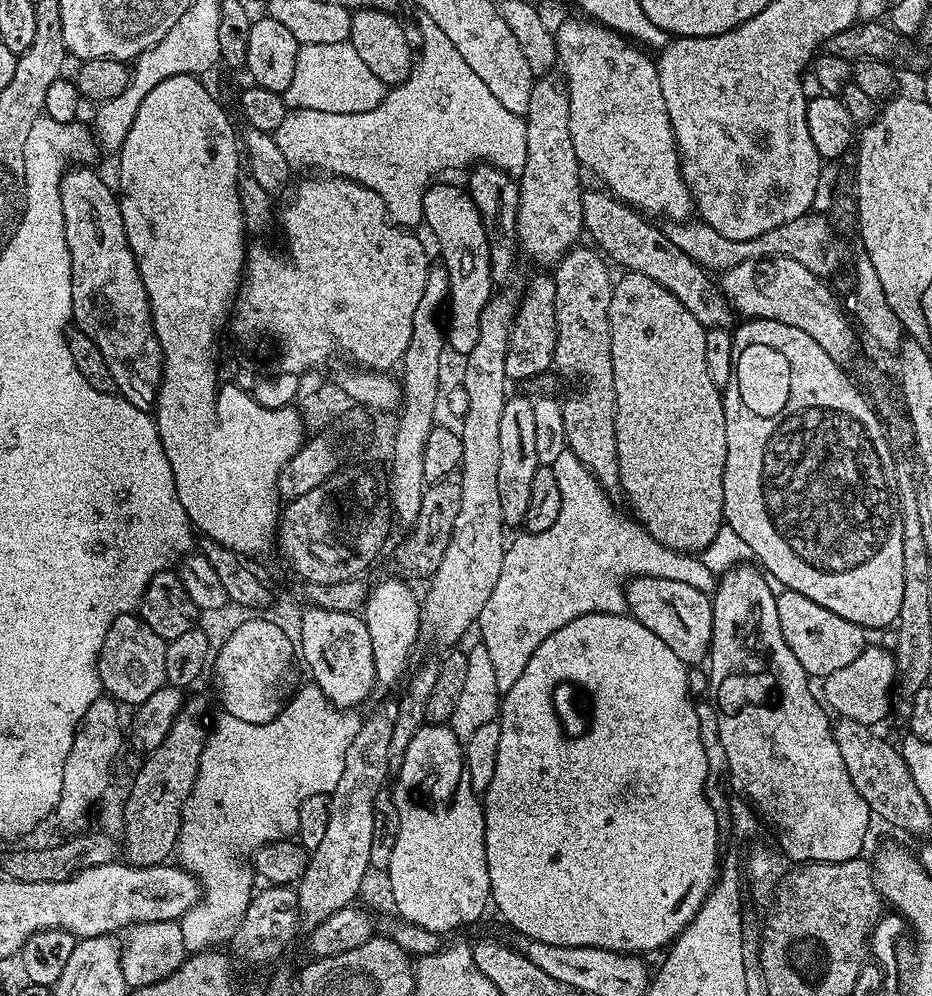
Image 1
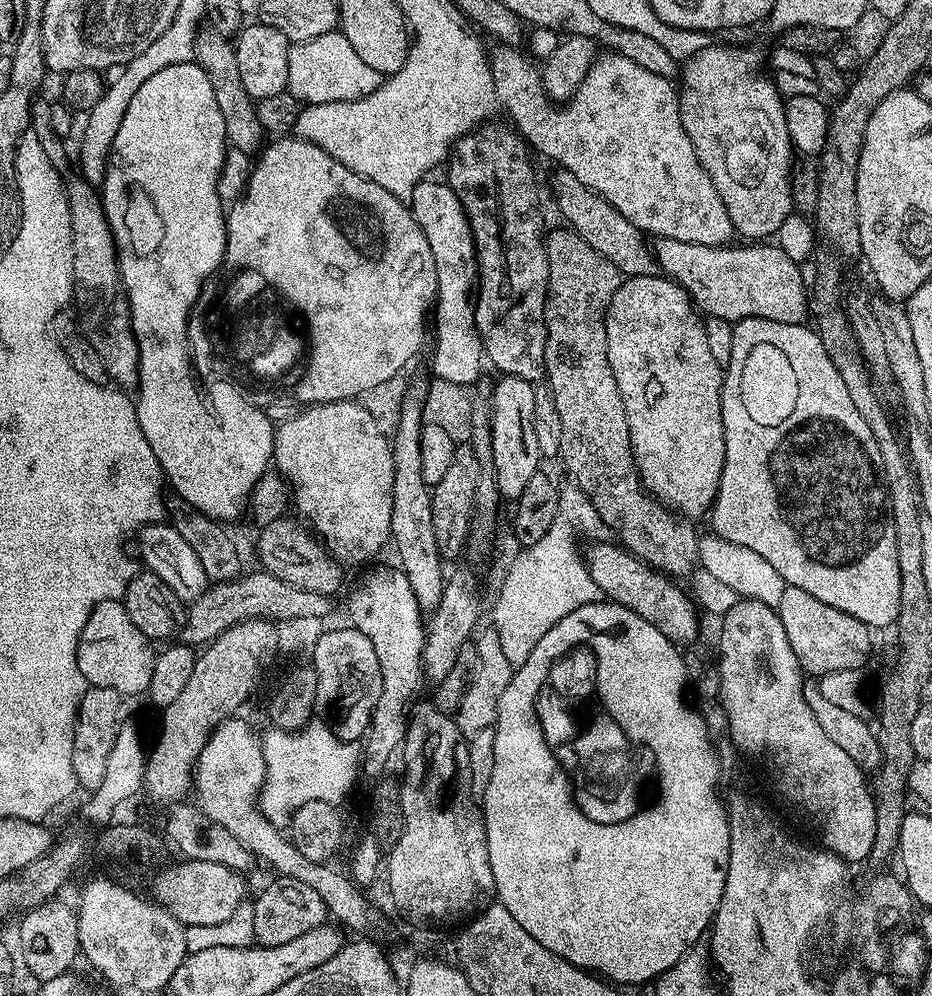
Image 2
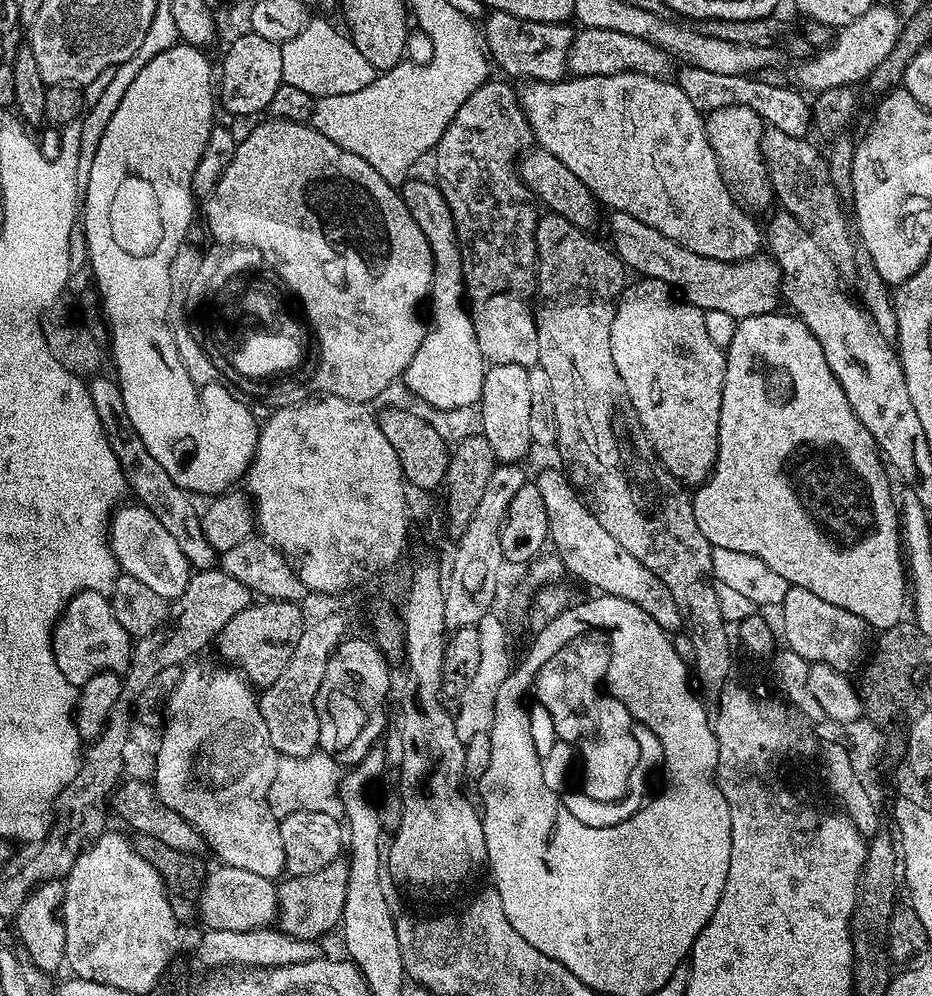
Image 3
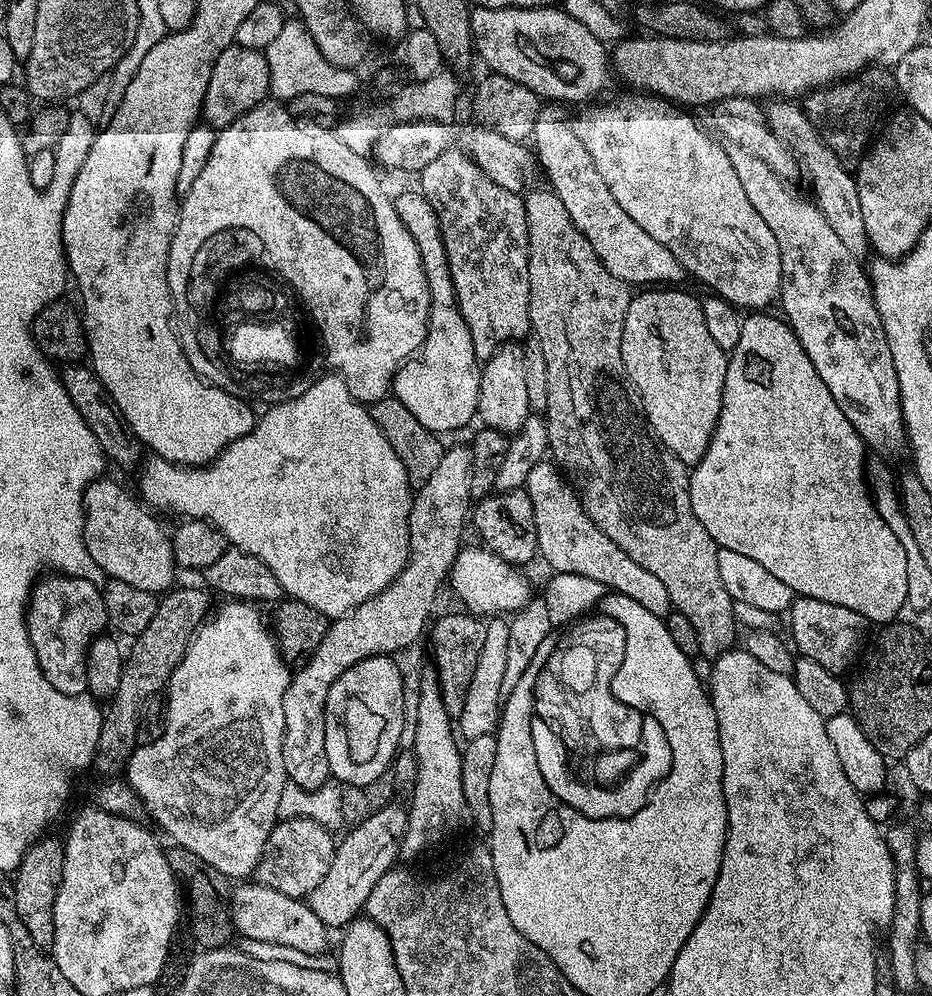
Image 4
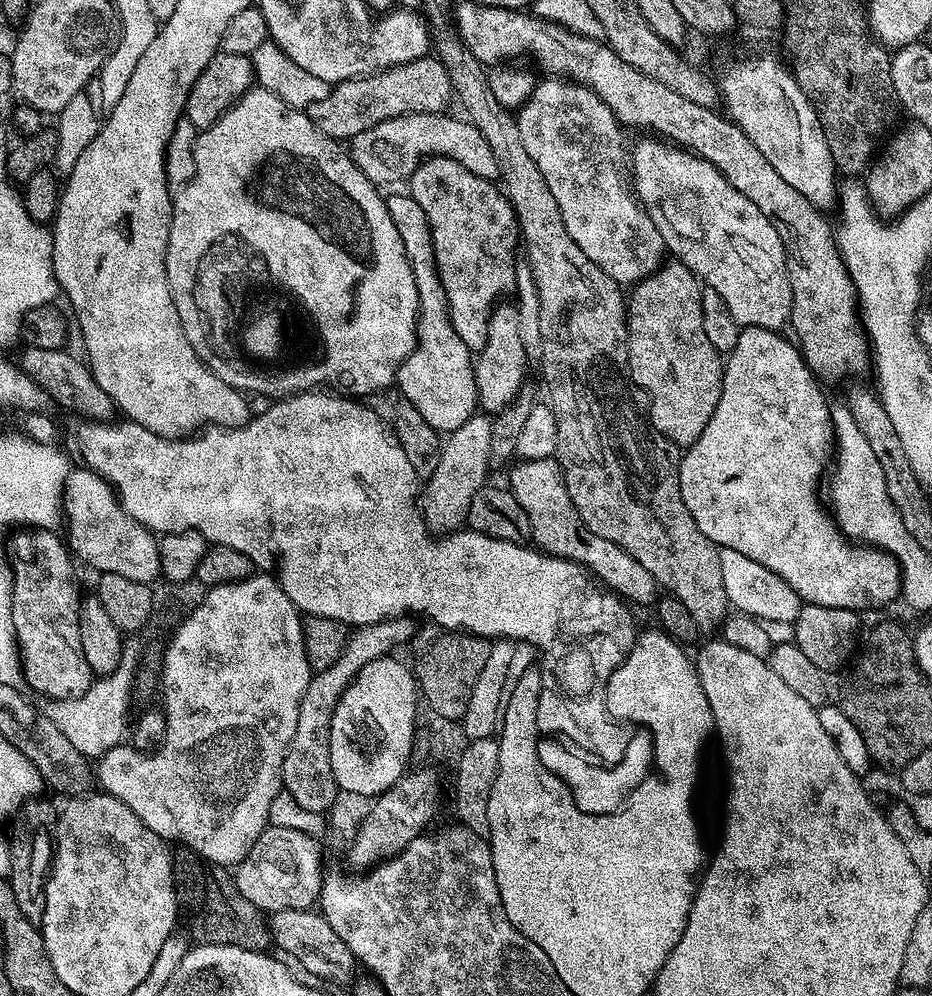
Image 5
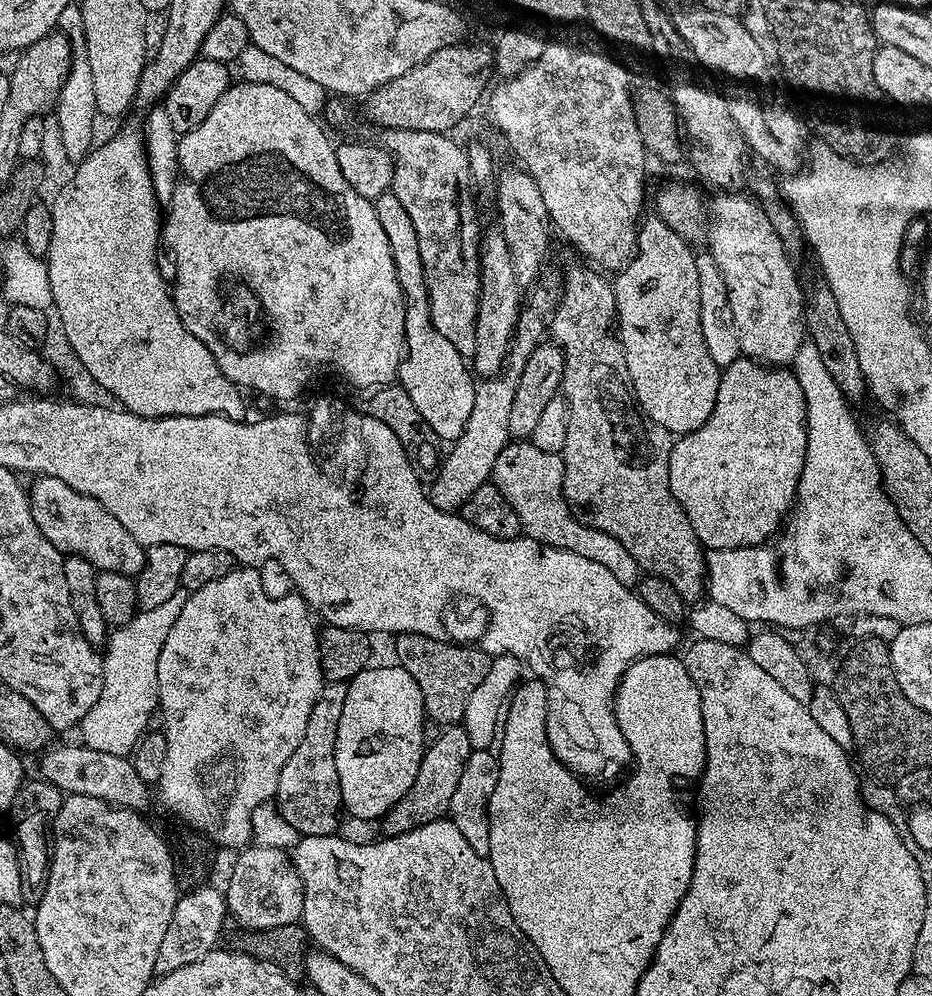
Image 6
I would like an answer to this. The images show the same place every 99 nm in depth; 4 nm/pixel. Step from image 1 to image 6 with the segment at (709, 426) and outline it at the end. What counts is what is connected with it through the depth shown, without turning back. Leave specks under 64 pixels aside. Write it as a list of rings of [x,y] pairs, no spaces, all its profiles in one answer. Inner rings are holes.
[[[658,214],[645,215],[636,233],[636,255],[614,276],[616,289],[616,323],[626,366],[630,370],[632,392],[641,412],[658,426],[677,437],[698,430],[714,402],[722,369],[706,351],[702,339],[702,322],[698,322],[698,266],[693,245],[683,240]]]

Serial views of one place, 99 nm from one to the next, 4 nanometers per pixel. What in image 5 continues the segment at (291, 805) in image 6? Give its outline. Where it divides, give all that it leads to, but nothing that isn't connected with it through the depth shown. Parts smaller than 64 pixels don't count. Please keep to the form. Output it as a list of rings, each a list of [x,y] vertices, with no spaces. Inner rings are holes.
[[[397,618],[357,627],[349,635],[348,644],[342,650],[338,662],[334,662],[334,666],[330,666],[326,670],[315,673],[310,686],[306,686],[306,694],[302,694],[302,702],[298,706],[298,726],[294,726],[294,738],[290,742],[288,753],[284,759],[284,782],[282,785],[286,796],[288,792],[289,798],[297,804],[297,809],[300,812],[319,812],[324,814],[329,811],[338,791],[334,770],[330,770],[330,722],[334,718],[334,710],[338,706],[346,686],[350,686],[350,682],[356,677],[358,670],[362,670],[362,666],[395,653],[395,648],[400,648],[403,644],[405,647],[411,641],[412,635],[417,629],[417,625],[415,623],[411,624],[411,622],[413,623],[408,618]]]

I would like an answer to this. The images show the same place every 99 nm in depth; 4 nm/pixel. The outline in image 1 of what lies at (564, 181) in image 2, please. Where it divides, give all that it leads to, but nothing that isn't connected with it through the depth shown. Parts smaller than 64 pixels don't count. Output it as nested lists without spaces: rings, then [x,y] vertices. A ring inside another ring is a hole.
[[[585,191],[582,198],[584,232],[592,235],[591,243],[613,265],[621,264],[621,269],[646,274],[646,278],[654,278],[658,286],[670,290],[670,294],[674,294],[674,298],[678,298],[678,302],[682,302],[682,306],[686,306],[686,310],[690,310],[690,314],[694,314],[694,318],[702,322],[704,329],[731,329],[734,319],[732,307],[721,294],[719,285],[702,265],[694,262],[694,258],[682,254],[682,250],[678,250],[678,246],[674,246],[674,242],[666,238],[664,231],[652,225],[655,223],[647,215],[637,212],[607,191],[599,191]]]

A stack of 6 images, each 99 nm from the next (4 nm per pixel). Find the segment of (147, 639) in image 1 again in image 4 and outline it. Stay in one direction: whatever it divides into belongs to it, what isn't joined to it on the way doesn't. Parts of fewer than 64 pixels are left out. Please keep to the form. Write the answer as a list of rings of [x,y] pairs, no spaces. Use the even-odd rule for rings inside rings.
[[[44,574],[32,585],[24,626],[34,646],[38,666],[46,674],[46,682],[67,696],[80,696],[85,691],[84,675],[88,647],[109,627],[101,589],[96,580],[63,574]]]

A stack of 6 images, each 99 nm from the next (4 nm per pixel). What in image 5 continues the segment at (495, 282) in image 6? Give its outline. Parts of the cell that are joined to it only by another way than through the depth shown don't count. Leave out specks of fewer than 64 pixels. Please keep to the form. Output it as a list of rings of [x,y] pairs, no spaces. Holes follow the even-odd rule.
[[[501,302],[492,309],[486,330],[486,346],[475,353],[472,365],[479,407],[488,414],[501,412],[518,395],[520,389],[525,387],[524,371],[527,368],[530,368],[530,363],[518,331],[518,310],[515,303]]]

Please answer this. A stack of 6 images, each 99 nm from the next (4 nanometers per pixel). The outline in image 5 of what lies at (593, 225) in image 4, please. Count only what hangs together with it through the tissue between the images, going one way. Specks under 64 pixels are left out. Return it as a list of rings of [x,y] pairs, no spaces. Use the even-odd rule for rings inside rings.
[[[544,78],[515,117],[522,146],[534,158],[534,166],[542,170],[542,178],[550,186],[554,202],[558,202],[562,226],[574,238],[578,250],[622,286],[653,276],[666,260],[664,239],[630,187],[625,164],[630,156],[626,144],[624,148],[626,132],[610,106],[585,84]]]

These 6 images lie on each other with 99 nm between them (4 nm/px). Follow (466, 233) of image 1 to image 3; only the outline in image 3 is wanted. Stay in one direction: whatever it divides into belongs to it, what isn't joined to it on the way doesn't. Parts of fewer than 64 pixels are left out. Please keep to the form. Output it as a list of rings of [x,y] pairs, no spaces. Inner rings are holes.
[[[405,179],[399,185],[400,197],[410,210],[410,218],[418,222],[418,230],[426,234],[426,242],[432,255],[432,324],[425,331],[424,340],[418,346],[414,358],[410,358],[402,381],[417,400],[425,400],[428,408],[456,411],[459,407],[479,405],[486,361],[482,350],[478,350],[478,338],[474,334],[472,317],[466,307],[462,254],[454,230],[454,218],[442,190],[431,179]]]

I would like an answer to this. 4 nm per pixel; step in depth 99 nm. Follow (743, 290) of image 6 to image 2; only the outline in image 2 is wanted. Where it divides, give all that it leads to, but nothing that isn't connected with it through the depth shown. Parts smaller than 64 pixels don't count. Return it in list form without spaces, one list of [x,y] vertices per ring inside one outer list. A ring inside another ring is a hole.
[[[499,47],[494,50],[491,49],[490,52],[492,81],[494,82],[494,90],[496,91],[496,99],[499,107],[501,109],[504,107],[508,111],[509,118],[507,117],[507,119],[510,121],[511,127],[515,128],[524,137],[529,149],[536,151],[537,148],[542,155],[549,156],[556,163],[556,166],[559,166],[563,171],[574,174],[574,178],[578,178],[578,182],[582,182],[582,186],[586,186],[598,193],[602,198],[606,198],[606,202],[610,202],[612,208],[618,210],[618,214],[622,214],[622,218],[626,218],[631,224],[638,226],[640,231],[649,237],[659,238],[665,236],[666,238],[674,238],[678,242],[694,242],[698,246],[724,246],[731,241],[728,239],[734,236],[734,229],[730,218],[726,214],[726,206],[722,202],[718,192],[714,190],[714,182],[710,182],[710,174],[706,174],[706,170],[698,162],[698,154],[694,150],[694,146],[682,126],[678,88],[673,81],[662,78],[658,74],[650,74],[650,70],[642,70],[642,66],[630,62],[630,58],[626,58],[625,56],[604,54],[606,56],[601,55],[596,63],[592,65],[592,69],[588,71],[587,78],[584,79],[571,99],[564,105],[557,106],[553,101],[549,100],[547,94],[544,92],[537,65],[523,51],[520,53],[520,50],[517,50],[515,47]]]

